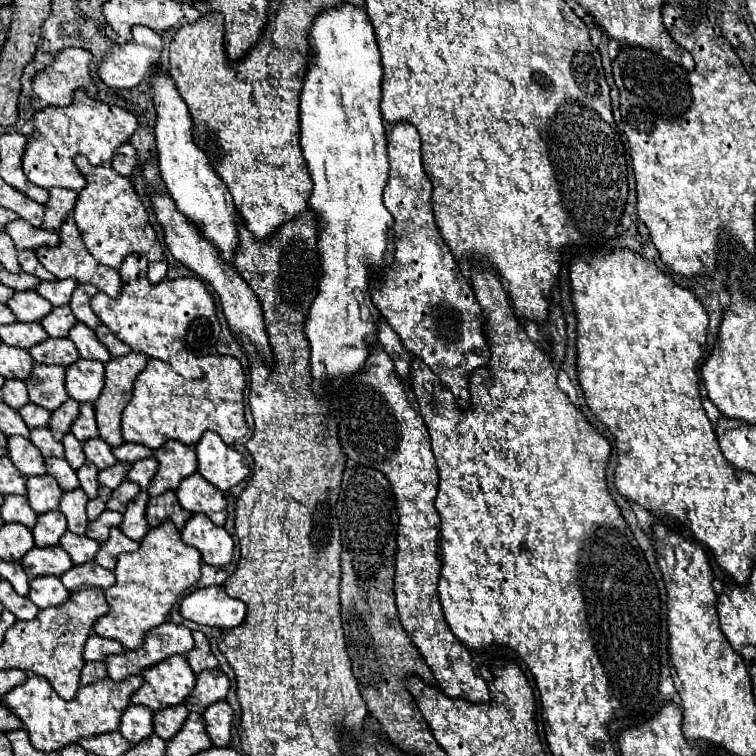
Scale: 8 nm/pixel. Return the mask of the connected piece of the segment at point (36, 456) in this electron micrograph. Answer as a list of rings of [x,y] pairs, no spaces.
[[[20,436],[8,438],[8,456],[12,464],[24,474],[24,476],[42,476],[46,474],[44,458],[40,456],[40,450],[36,446]]]

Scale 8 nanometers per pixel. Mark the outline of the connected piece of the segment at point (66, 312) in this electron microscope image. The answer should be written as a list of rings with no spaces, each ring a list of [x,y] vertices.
[[[58,306],[52,308],[52,312],[46,314],[40,324],[44,326],[50,338],[66,338],[70,328],[76,324],[76,318],[72,316],[72,310],[68,306]]]

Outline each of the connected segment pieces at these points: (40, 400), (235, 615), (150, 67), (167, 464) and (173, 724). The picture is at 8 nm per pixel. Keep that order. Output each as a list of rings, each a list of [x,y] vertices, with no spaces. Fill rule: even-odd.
[[[34,364],[32,372],[26,380],[30,402],[46,408],[56,410],[60,404],[68,400],[66,386],[64,386],[64,366],[48,366],[48,364]]]
[[[208,586],[190,592],[180,604],[180,614],[196,624],[228,630],[244,622],[246,606],[230,598],[222,586]]]
[[[136,26],[132,28],[132,40],[124,44],[114,44],[114,48],[108,50],[106,58],[98,66],[98,76],[104,84],[112,88],[134,88],[138,82],[152,76],[152,72],[160,64],[160,54],[162,54],[162,38],[152,28]]]
[[[168,440],[164,446],[154,450],[154,456],[158,460],[158,470],[152,478],[152,484],[148,486],[150,496],[160,496],[166,490],[176,490],[180,480],[194,474],[198,468],[194,450],[176,440]]]
[[[176,704],[172,708],[162,708],[154,712],[154,734],[158,734],[162,740],[170,740],[178,728],[182,728],[184,720],[188,716],[188,710],[184,704]]]

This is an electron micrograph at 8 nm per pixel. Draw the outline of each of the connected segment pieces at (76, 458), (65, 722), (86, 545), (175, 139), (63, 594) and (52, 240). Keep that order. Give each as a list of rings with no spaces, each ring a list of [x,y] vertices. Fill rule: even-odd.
[[[68,432],[64,436],[62,444],[64,444],[64,452],[66,452],[64,458],[68,460],[68,464],[72,466],[72,470],[78,470],[84,464],[84,460],[86,460],[86,456],[82,452],[82,444],[72,436],[72,432]]]
[[[138,674],[128,676],[128,680],[120,680],[120,682],[104,678],[100,682],[80,686],[74,700],[66,702],[52,690],[50,682],[38,676],[30,676],[24,684],[12,688],[4,696],[2,704],[24,722],[24,728],[34,748],[40,748],[42,752],[52,752],[52,750],[62,750],[64,746],[74,744],[80,738],[118,730],[120,716],[124,708],[128,706],[132,692],[136,692],[142,684],[144,684],[144,678]]]
[[[66,532],[60,538],[60,546],[68,552],[68,556],[72,558],[74,564],[86,564],[92,562],[100,544],[88,536],[76,536],[72,532]]]
[[[154,74],[150,80],[150,86],[152,86],[154,108],[156,108],[154,136],[156,136],[156,150],[158,150],[162,180],[166,182],[166,188],[174,198],[178,210],[188,220],[192,220],[212,244],[216,244],[224,262],[234,264],[234,250],[238,246],[238,226],[236,226],[236,206],[234,206],[232,194],[228,192],[226,184],[216,174],[216,170],[210,166],[206,154],[196,146],[192,136],[194,122],[192,122],[190,110],[182,100],[170,74]]]
[[[40,576],[40,580],[30,580],[30,592],[28,598],[38,608],[50,608],[66,602],[70,592],[62,586],[60,578],[54,576]]]
[[[20,218],[8,222],[4,232],[12,238],[18,250],[36,250],[40,246],[56,246],[60,242],[60,236],[56,232],[34,228],[26,220],[20,220]]]

